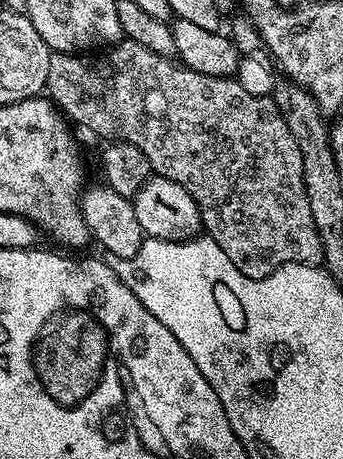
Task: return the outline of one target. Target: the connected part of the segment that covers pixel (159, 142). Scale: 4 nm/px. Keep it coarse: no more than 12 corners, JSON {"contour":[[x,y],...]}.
{"contour":[[122,39],[50,52],[70,122],[139,147],[244,277],[320,266],[272,96]]}

